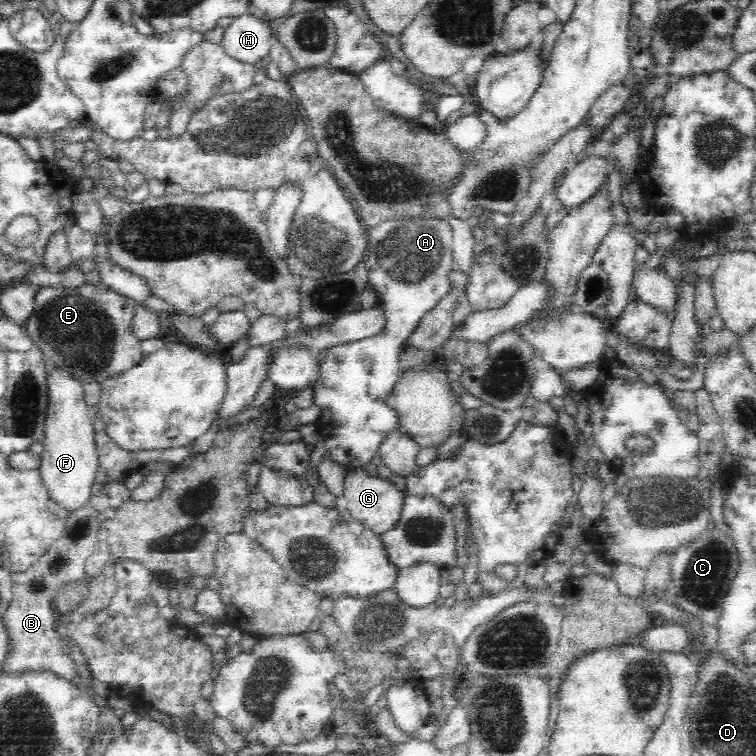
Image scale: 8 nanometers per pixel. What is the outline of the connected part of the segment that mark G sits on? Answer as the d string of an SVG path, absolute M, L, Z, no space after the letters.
M363 469L352 471L345 476L344 499L346 499L347 511L352 518L375 534L385 534L393 530L399 522L403 506L403 492L387 480L370 476Z

